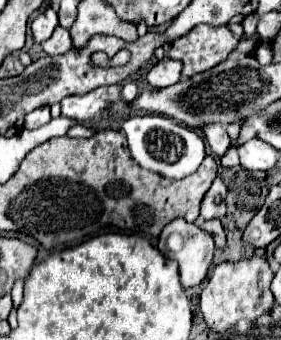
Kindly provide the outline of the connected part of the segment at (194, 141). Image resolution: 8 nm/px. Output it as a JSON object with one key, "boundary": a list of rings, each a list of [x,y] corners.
{"boundary":[[[156,114],[128,116],[122,122],[122,130],[126,132],[132,158],[142,168],[146,168],[150,172],[158,172],[160,176],[166,176],[172,180],[182,180],[182,178],[194,174],[206,156],[204,140],[194,130],[184,128],[166,116],[156,116]]]}

